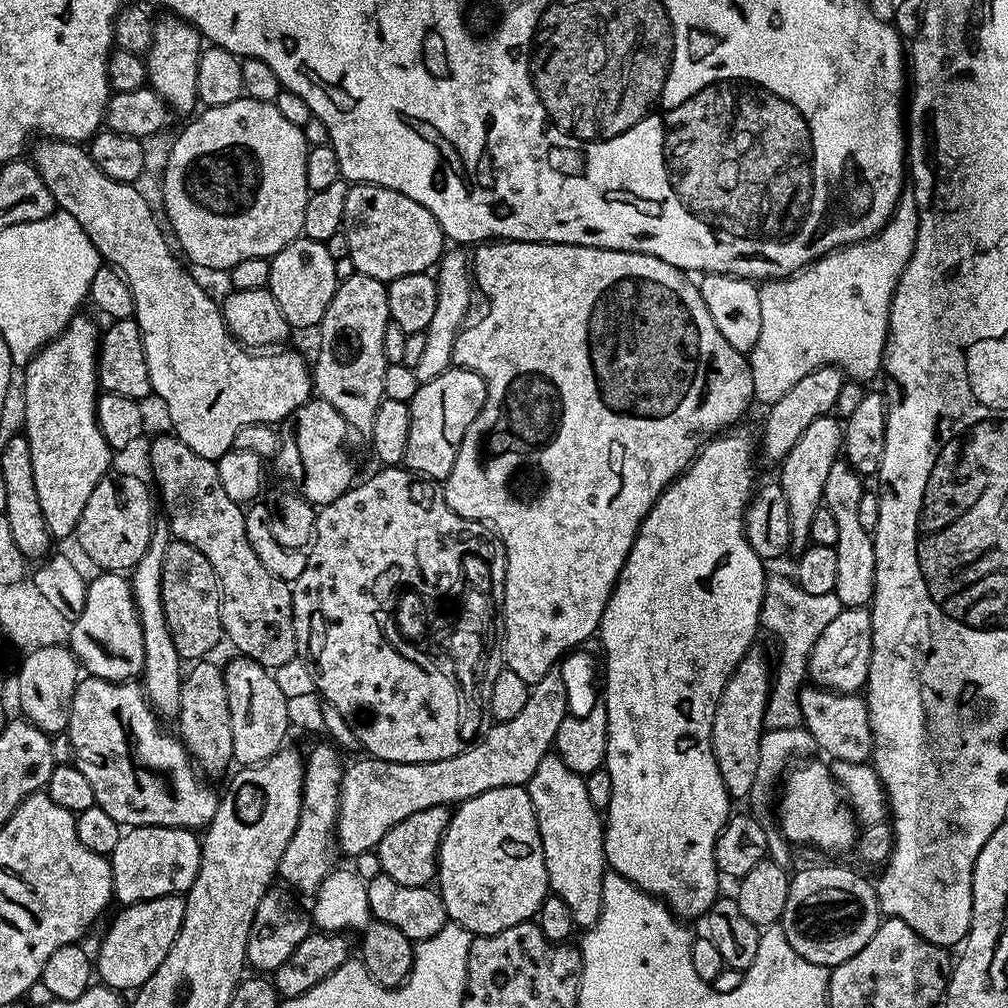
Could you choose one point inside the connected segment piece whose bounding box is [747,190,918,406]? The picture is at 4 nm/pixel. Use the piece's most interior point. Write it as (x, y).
(835, 312)

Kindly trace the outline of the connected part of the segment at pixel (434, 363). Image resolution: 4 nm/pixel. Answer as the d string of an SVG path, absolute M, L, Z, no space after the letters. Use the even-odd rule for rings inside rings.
M445 251L435 269L436 285L438 286L438 310L434 310L434 318L430 318L430 326L426 332L426 350L414 369L417 381L432 380L447 372L452 364L452 347L456 334L465 323L464 315L468 312L468 303L474 296L474 284L470 279L470 260L460 252Z

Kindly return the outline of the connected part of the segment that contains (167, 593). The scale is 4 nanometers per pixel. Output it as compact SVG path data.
M175 538L169 539L166 554L162 557L162 610L166 614L166 626L170 626L174 650L178 650L181 661L199 662L205 659L224 636L220 617L220 583L216 581L214 570L194 546Z

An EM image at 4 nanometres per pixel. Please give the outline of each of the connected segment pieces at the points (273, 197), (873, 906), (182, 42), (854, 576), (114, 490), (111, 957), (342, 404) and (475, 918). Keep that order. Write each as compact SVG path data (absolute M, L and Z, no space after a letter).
M241 98L234 102L226 102L226 106L205 107L201 116L193 115L188 125L176 136L172 149L168 152L168 161L164 164L164 181L160 184L160 200L164 203L163 219L168 219L167 227L172 227L171 235L176 235L175 243L180 243L179 251L189 265L197 264L200 268L221 268L227 270L238 266L238 262L246 262L246 258L271 258L277 256L289 242L297 239L302 233L302 218L306 215L306 202L309 190L306 186L306 158L309 144L304 137L304 129L292 124L273 102L258 102Z
M820 864L817 868L804 868L793 875L788 882L786 894L786 910L780 915L779 927L786 934L786 942L802 954L811 964L835 966L846 962L846 958L854 958L870 938L874 938L874 930L878 930L882 919L880 903L876 897L873 881L859 876L852 868L839 868L836 864Z
M171 14L165 15L165 20L155 21L154 27L150 32L150 43L146 53L146 65L148 68L147 83L154 89L164 103L168 105L173 113L188 112L191 113L192 107L197 107L198 101L196 99L196 83L198 82L198 58L200 57L200 50L202 47L202 37L195 27L187 24L186 21L181 20Z
M838 458L830 466L830 475L826 477L823 507L834 514L838 522L838 542L835 550L838 554L838 582L836 597L844 608L863 608L871 605L872 595L876 592L876 555L872 545L873 533L862 530L858 523L858 502L862 502L866 491L865 481L854 471L847 460Z
M109 474L103 476L98 482L98 486L94 486L94 494L90 494L90 502L86 502L86 510L82 510L82 518L78 522L76 531L74 535L76 536L78 542L82 544L83 549L90 554L91 558L94 558L94 561L98 564L103 570L110 572L119 572L123 573L125 570L131 570L136 567L137 562L142 558L142 554L146 554L148 549L148 543L152 537L152 530L154 527L154 519L152 520L152 500L154 504L154 496L148 493L148 488L139 480L136 476L115 476L115 474Z
M154 896L137 899L136 903L119 909L112 925L100 940L100 949L94 952L94 972L101 985L113 990L135 990L162 966L162 958L174 946L174 938L182 926L184 896Z
M351 274L339 281L336 285L336 293L334 298L330 298L330 306L326 306L326 314L322 318L322 322L318 325L318 333L320 332L320 349L316 352L316 368L314 364L314 392L317 397L326 402L330 402L330 406L334 406L334 410L338 410L338 414L342 414L342 418L348 423L349 429L353 433L364 432L371 433L372 423L374 422L374 410L378 410L381 400L384 399L384 391L382 390L382 374L384 373L385 359L382 350L382 334L386 334L386 326L389 324L388 319L388 285L385 281L378 278L370 278L359 274Z
M515 784L486 790L474 798L459 801L457 808L460 809L448 817L448 829L440 840L440 851L436 857L435 883L448 911L449 921L453 925L462 925L465 933L478 936L498 934L498 930L529 923L540 911L550 889L536 811L527 787Z

